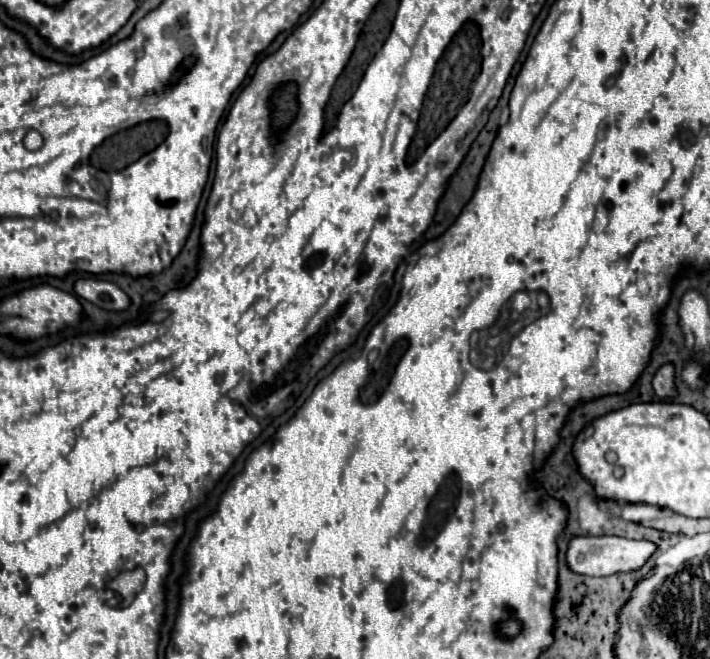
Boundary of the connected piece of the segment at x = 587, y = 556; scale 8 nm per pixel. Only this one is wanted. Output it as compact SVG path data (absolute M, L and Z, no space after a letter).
M579 536L573 538L567 550L567 564L573 568L577 574L587 574L587 576L611 576L615 572L631 572L639 570L657 550L657 544L649 540L629 540L629 538L619 538L619 536Z

